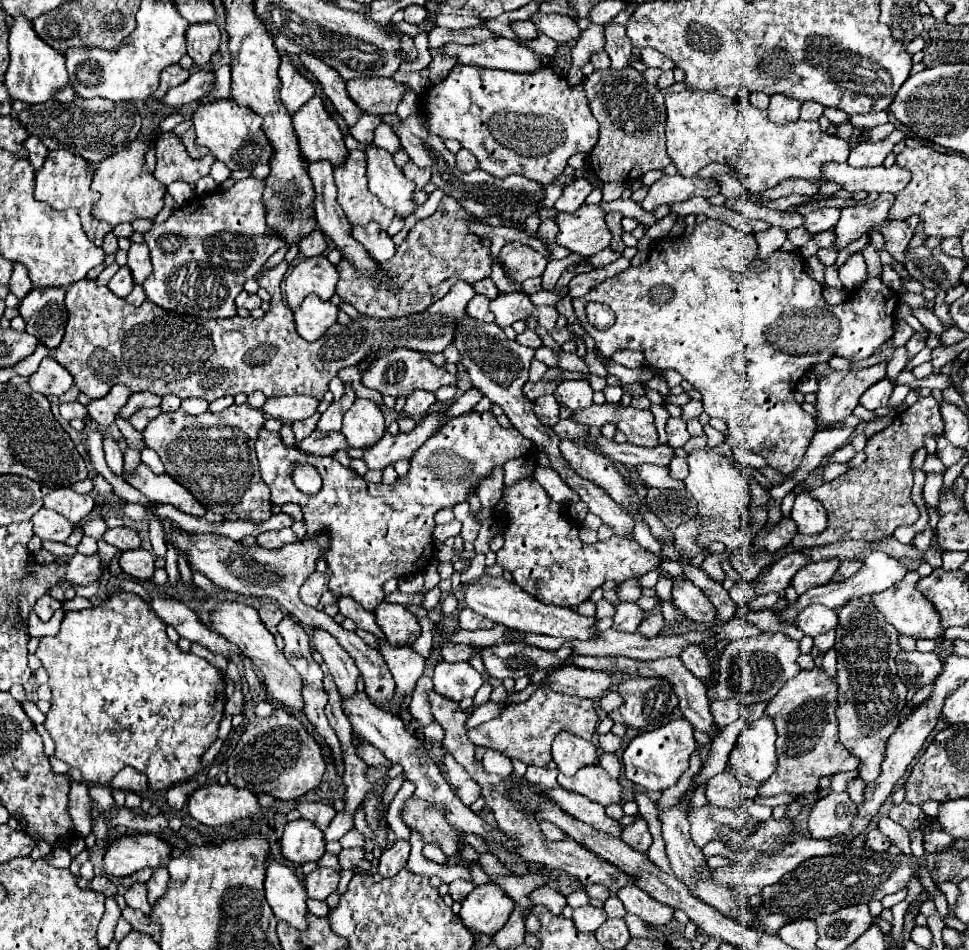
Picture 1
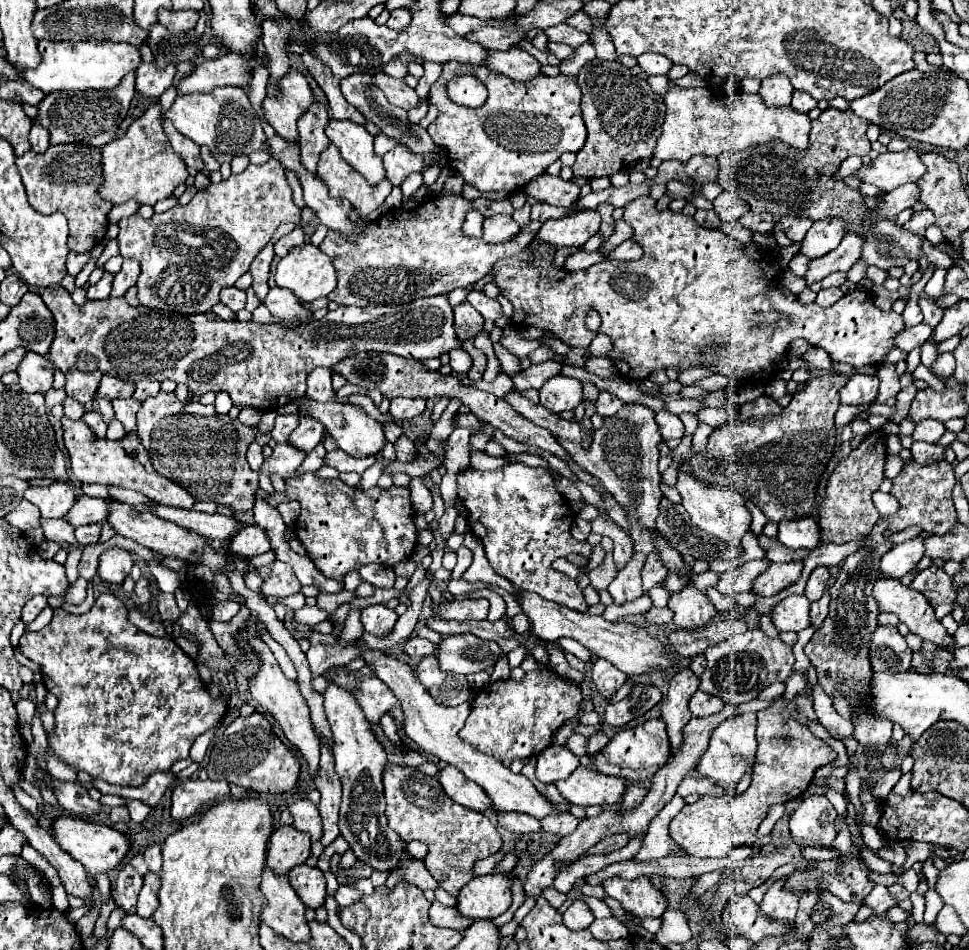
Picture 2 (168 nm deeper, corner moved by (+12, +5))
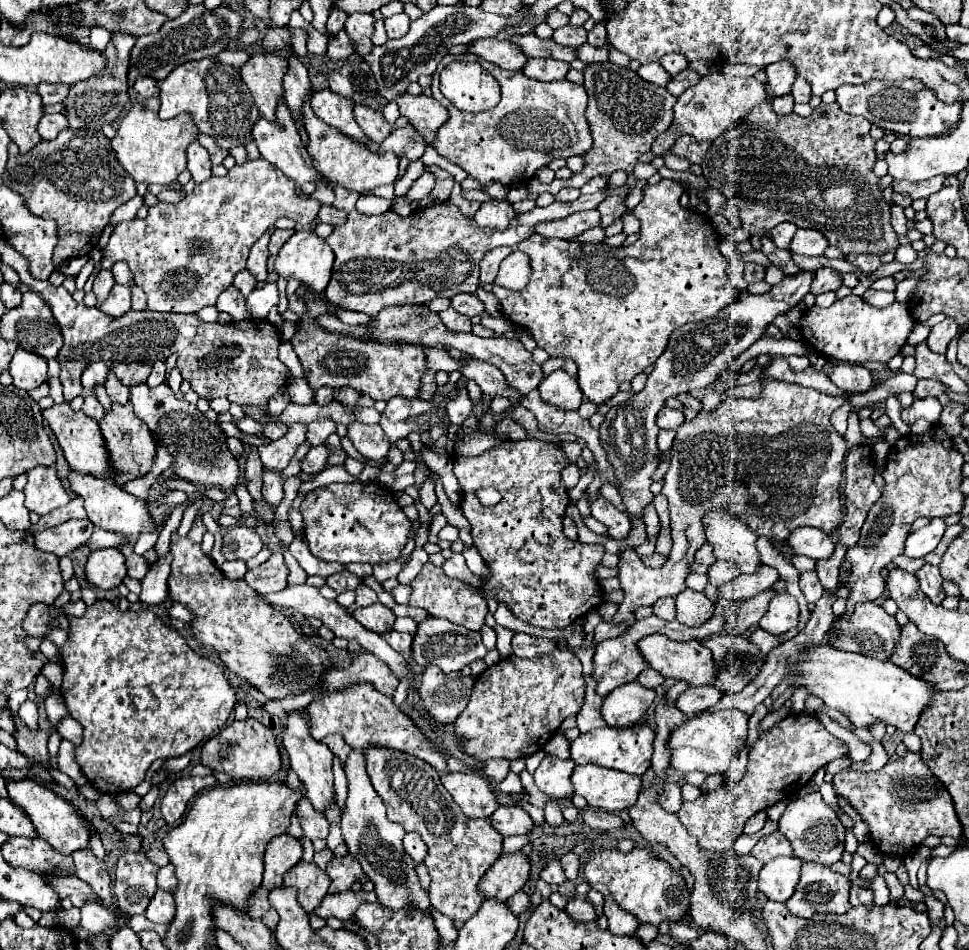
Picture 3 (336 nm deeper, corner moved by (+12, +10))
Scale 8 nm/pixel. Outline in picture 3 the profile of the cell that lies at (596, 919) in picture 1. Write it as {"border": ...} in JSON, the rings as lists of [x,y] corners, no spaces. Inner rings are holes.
{"border":[[[573,898],[573,900],[569,900],[565,912],[567,912],[575,922],[591,922],[591,920],[597,918],[593,904],[591,904],[589,900],[583,900],[583,898]]]}

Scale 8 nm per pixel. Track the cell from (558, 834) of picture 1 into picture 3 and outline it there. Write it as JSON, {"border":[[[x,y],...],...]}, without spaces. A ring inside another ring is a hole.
{"border":[[[501,806],[499,810],[493,812],[491,824],[501,836],[527,834],[533,828],[533,820],[519,806]]]}

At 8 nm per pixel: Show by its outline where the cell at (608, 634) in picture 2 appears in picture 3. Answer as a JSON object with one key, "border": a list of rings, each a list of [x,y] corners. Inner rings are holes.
{"border":[[[651,634],[651,636],[645,636],[639,642],[639,650],[641,650],[643,658],[647,660],[647,664],[653,670],[657,670],[659,674],[663,674],[665,678],[685,680],[689,686],[715,686],[715,682],[717,682],[717,670],[715,670],[711,650],[707,650],[697,640],[675,642],[675,640],[669,640],[667,636],[663,636],[663,634]]]}

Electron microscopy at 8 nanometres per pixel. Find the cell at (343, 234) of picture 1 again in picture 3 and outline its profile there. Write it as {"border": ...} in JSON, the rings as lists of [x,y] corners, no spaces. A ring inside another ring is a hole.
{"border":[[[295,54],[287,56],[289,68],[283,76],[283,90],[285,90],[285,102],[289,106],[289,110],[299,112],[303,108],[303,100],[311,98],[311,90],[309,90],[309,74],[307,68],[301,64],[301,60]]]}

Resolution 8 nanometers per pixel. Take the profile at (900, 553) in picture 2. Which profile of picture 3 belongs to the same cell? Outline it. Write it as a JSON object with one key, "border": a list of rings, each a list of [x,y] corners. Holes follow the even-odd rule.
{"border":[[[933,518],[925,528],[911,532],[905,544],[905,556],[909,558],[923,558],[925,554],[933,552],[937,544],[941,542],[943,534],[947,530],[945,518]]]}

